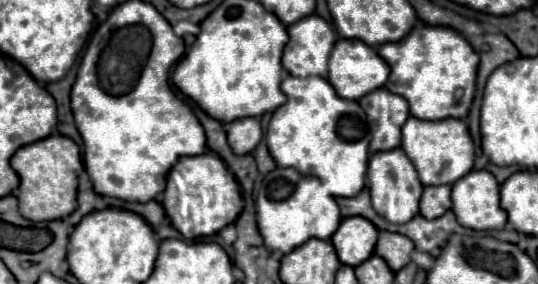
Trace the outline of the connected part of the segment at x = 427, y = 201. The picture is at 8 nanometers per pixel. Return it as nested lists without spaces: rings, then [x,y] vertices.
[[[437,185],[423,189],[419,213],[425,219],[437,219],[449,209],[451,209],[451,185]]]

